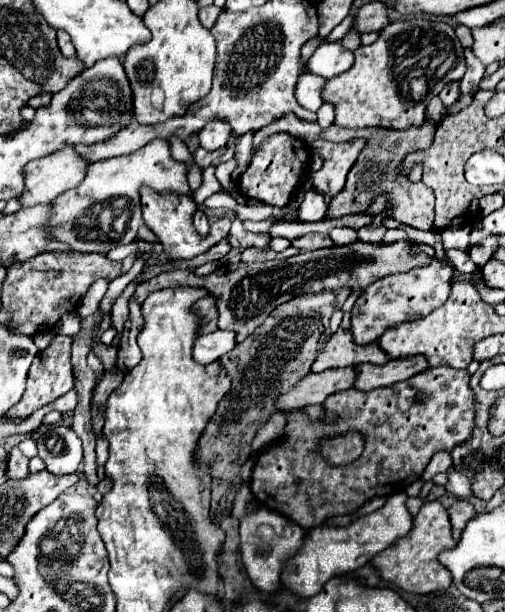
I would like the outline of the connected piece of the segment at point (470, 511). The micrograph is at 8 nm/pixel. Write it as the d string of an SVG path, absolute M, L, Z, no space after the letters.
M456 501L454 505L448 507L448 515L450 515L450 523L452 523L452 535L458 541L462 529L476 515L476 511L468 501Z

